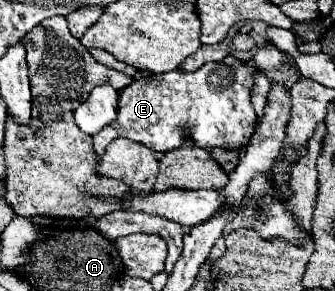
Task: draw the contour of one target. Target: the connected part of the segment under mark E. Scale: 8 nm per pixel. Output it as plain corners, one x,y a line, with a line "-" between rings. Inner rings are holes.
268,42
247,62
236,56
226,56
224,60
208,62
194,72
172,70
138,78
122,90
118,118
112,122
112,128
118,136
140,142
154,152
178,148
188,134
200,148
246,146
256,128
256,112
250,104
250,68
252,74
256,74
260,66
284,64
290,64
290,56

